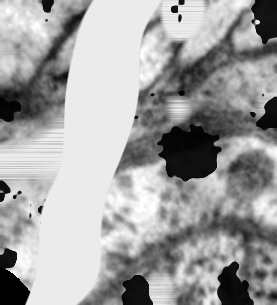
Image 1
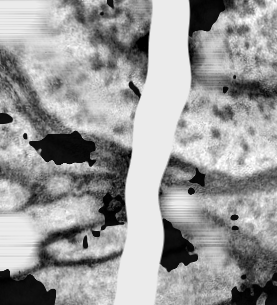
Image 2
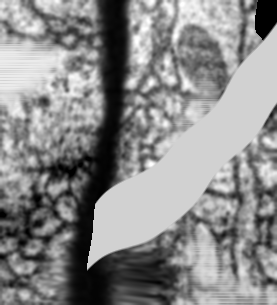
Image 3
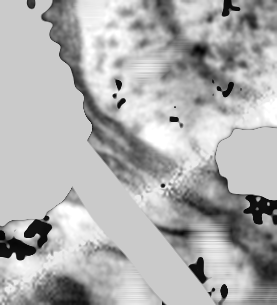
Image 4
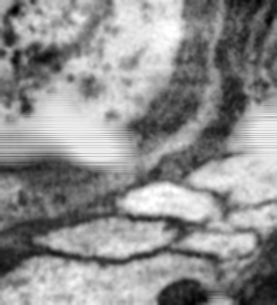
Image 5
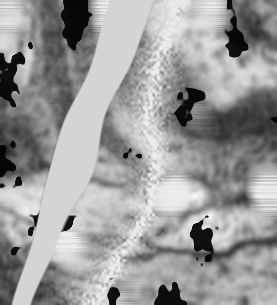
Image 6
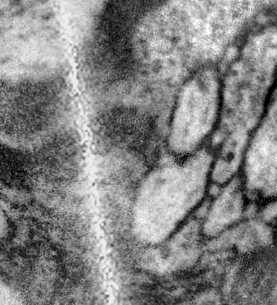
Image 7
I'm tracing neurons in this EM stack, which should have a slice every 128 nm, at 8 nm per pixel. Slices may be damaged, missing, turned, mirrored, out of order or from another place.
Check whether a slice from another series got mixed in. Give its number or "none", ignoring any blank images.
3

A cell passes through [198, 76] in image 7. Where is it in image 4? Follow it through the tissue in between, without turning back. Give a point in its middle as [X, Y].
[57, 223]

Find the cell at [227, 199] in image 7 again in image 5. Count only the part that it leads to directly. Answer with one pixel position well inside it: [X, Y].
[220, 247]

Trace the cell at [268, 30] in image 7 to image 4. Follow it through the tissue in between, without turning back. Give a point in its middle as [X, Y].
[175, 216]

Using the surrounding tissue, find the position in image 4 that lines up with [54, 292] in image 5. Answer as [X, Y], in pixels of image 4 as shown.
[239, 277]

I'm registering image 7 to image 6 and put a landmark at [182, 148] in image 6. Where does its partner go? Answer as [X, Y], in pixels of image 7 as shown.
[144, 124]

